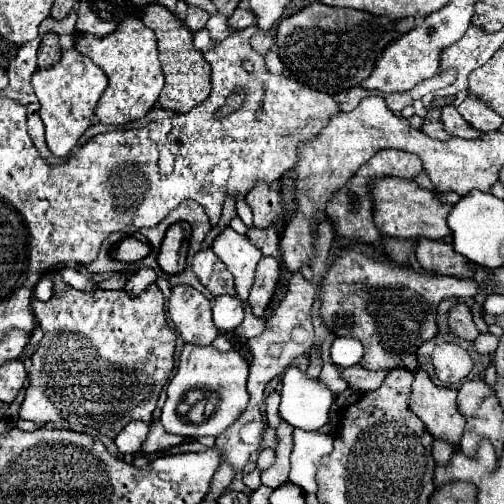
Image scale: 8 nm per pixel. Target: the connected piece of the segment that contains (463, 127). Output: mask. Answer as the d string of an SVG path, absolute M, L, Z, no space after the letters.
M445 106L443 108L443 114L441 114L441 122L445 124L447 132L451 136L459 136L459 138L469 138L469 140L475 140L475 138L481 138L483 132L475 130L473 126L469 126L463 116L457 112L455 106Z

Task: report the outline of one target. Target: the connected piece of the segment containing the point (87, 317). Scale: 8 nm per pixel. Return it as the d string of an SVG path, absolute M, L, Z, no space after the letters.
M55 276L55 296L49 302L41 302L41 300L33 300L31 304L37 322L43 330L43 338L37 344L35 354L31 356L31 370L29 370L29 388L25 392L25 400L21 404L19 416L23 420L33 420L37 424L47 424L47 422L73 422L73 424L81 424L81 426L91 426L95 430L99 430L101 434L115 438L131 420L145 420L151 422L151 414L157 406L157 398L161 394L161 388L165 386L165 382L169 380L173 366L175 366L175 332L167 322L165 316L165 298L161 294L161 290L157 288L157 284L147 286L139 296L129 296L125 290L93 290L93 292L79 292L71 286L67 286L61 276Z

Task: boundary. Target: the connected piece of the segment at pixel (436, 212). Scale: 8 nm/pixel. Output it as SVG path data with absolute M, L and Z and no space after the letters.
M375 178L371 180L371 198L373 198L373 222L383 236L391 238L435 238L441 240L451 236L447 226L447 214L451 204L441 204L435 192L419 188L413 180L405 178Z

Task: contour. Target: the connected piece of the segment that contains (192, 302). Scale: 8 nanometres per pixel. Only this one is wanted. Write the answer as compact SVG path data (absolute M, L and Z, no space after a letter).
M175 286L169 298L169 314L185 342L209 346L219 334L211 318L211 302L191 286Z

